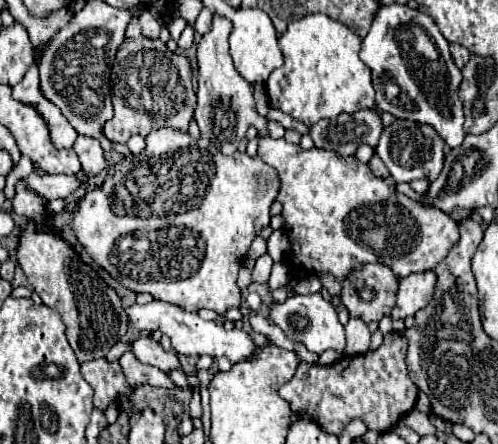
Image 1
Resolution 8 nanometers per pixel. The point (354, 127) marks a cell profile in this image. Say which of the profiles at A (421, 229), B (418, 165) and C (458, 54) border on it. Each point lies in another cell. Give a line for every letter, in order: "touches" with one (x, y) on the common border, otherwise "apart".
A: touches (333, 150)
B: touches (379, 137)
C: apart

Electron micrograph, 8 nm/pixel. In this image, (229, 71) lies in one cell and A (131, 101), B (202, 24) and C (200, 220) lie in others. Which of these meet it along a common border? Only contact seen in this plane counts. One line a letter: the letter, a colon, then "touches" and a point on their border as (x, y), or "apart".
A: touches (195, 104)
B: touches (210, 26)
C: touches (216, 146)

